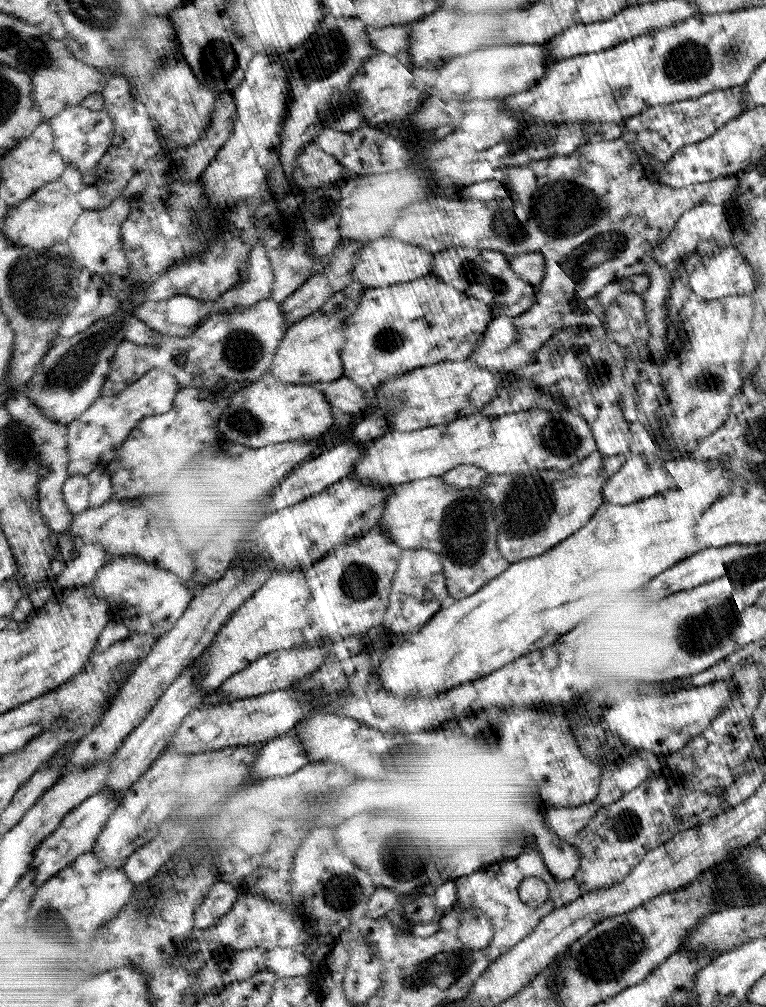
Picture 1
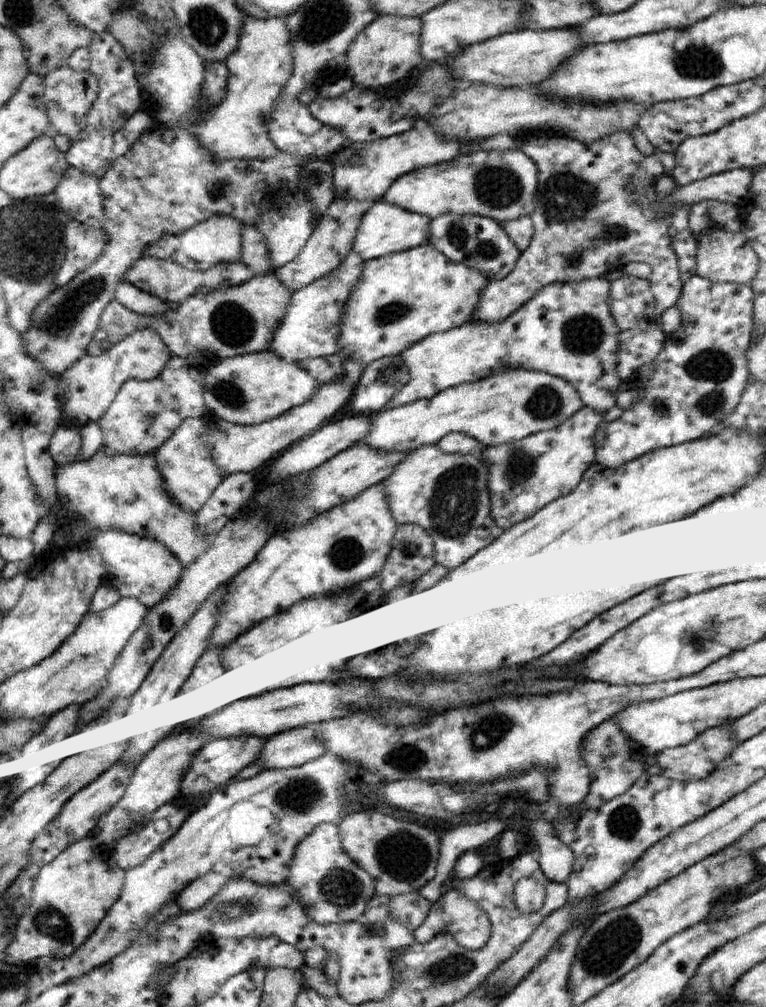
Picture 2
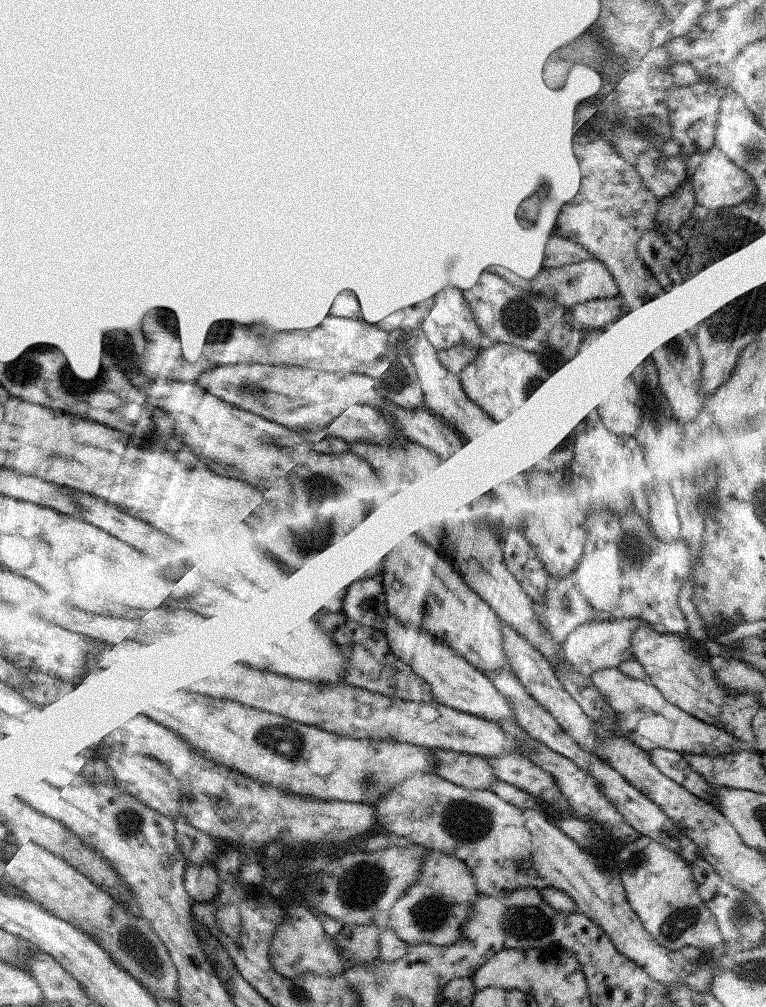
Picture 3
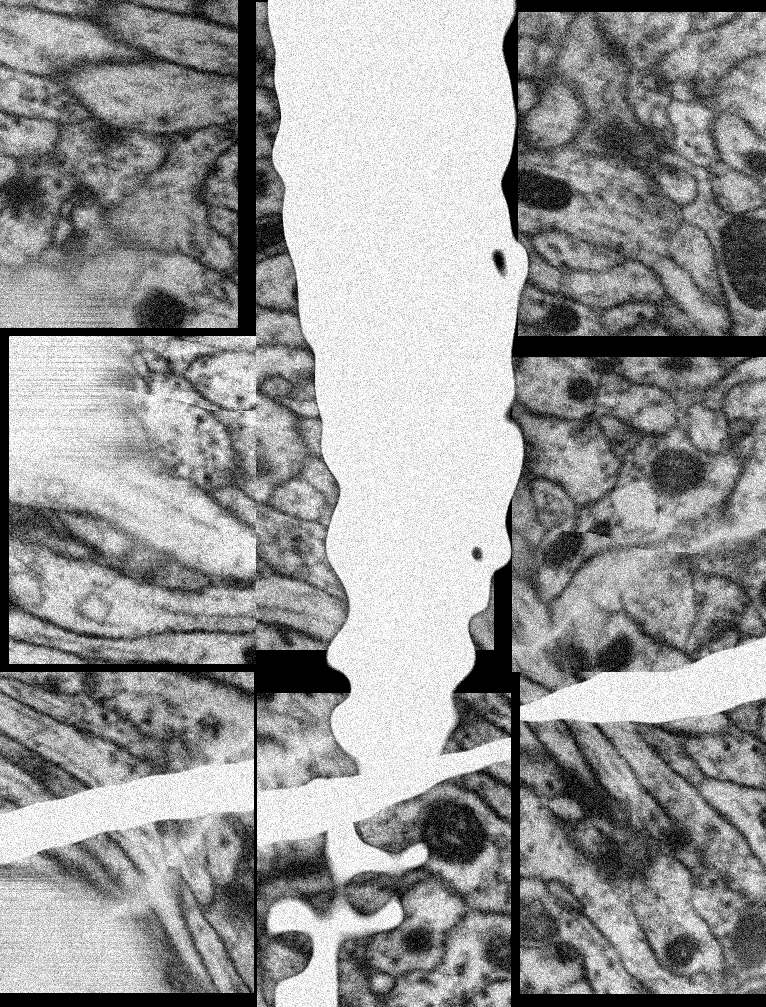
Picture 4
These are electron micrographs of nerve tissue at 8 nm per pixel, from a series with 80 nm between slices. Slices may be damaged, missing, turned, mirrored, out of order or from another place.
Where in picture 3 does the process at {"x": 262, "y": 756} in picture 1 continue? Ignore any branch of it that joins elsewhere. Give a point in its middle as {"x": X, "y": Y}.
{"x": 470, "y": 772}

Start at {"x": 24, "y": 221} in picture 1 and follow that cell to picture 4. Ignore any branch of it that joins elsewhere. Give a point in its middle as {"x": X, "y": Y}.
{"x": 734, "y": 192}

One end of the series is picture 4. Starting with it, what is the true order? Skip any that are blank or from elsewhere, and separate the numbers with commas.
4, 3, 2, 1

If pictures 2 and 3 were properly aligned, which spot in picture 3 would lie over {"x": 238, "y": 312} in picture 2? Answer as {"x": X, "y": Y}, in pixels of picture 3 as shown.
{"x": 514, "y": 305}

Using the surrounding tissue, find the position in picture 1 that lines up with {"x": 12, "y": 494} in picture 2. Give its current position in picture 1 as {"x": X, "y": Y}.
{"x": 28, "y": 532}

